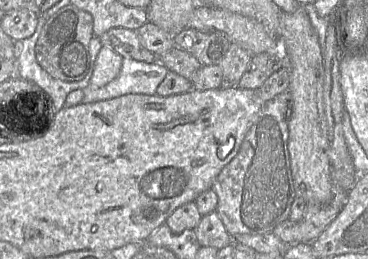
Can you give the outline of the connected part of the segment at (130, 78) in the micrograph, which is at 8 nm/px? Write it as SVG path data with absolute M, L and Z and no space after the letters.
M124 57L119 75L101 88L88 85L83 89L81 103L93 103L126 94L154 95L168 71L159 61L145 63Z

